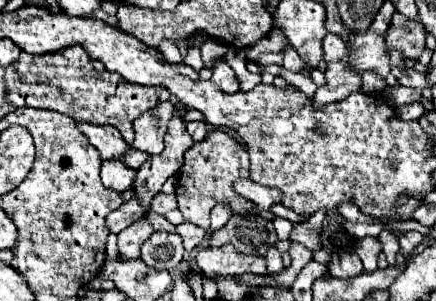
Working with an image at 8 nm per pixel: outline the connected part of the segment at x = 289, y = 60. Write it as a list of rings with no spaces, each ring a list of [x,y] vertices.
[[[288,45],[282,53],[284,53],[284,63],[282,63],[282,67],[284,67],[284,69],[296,71],[296,73],[298,73],[298,71],[302,71],[302,67],[304,67],[304,65],[302,65],[302,59],[298,57],[298,53],[294,51],[294,47],[290,47],[290,45]]]

